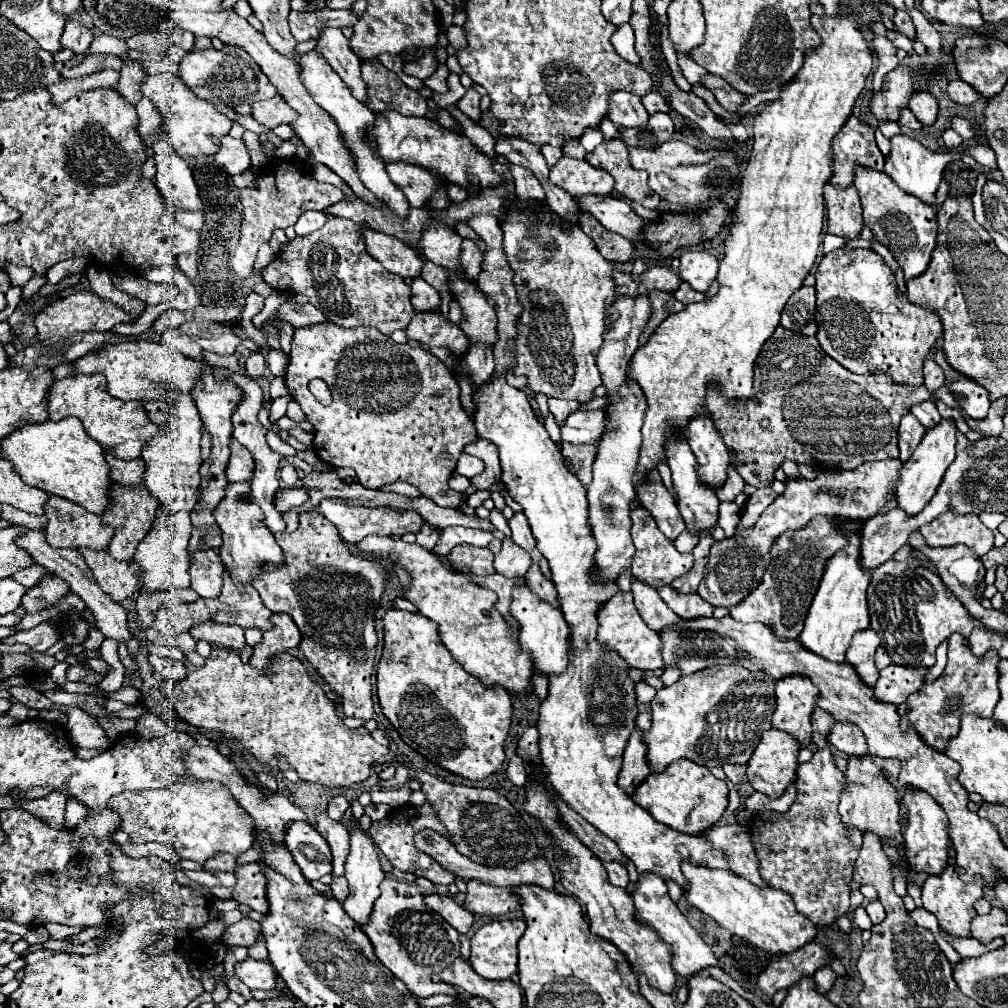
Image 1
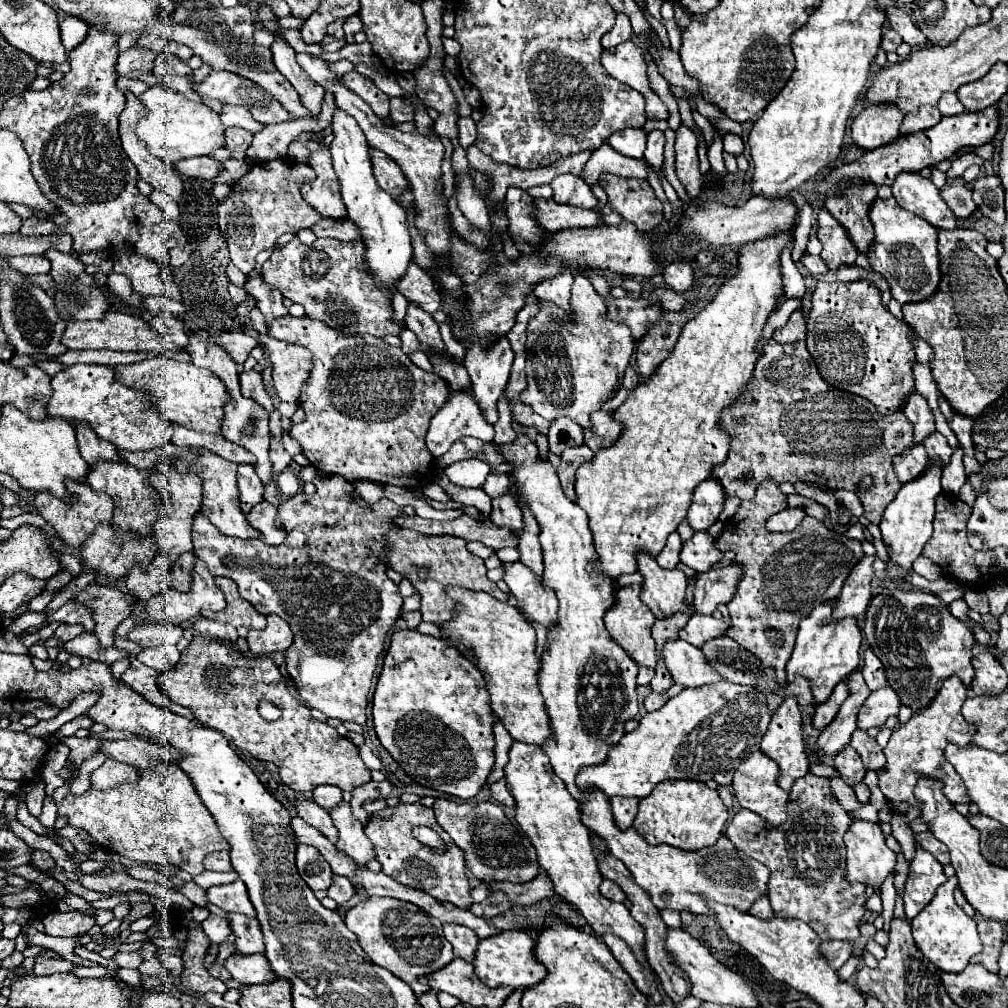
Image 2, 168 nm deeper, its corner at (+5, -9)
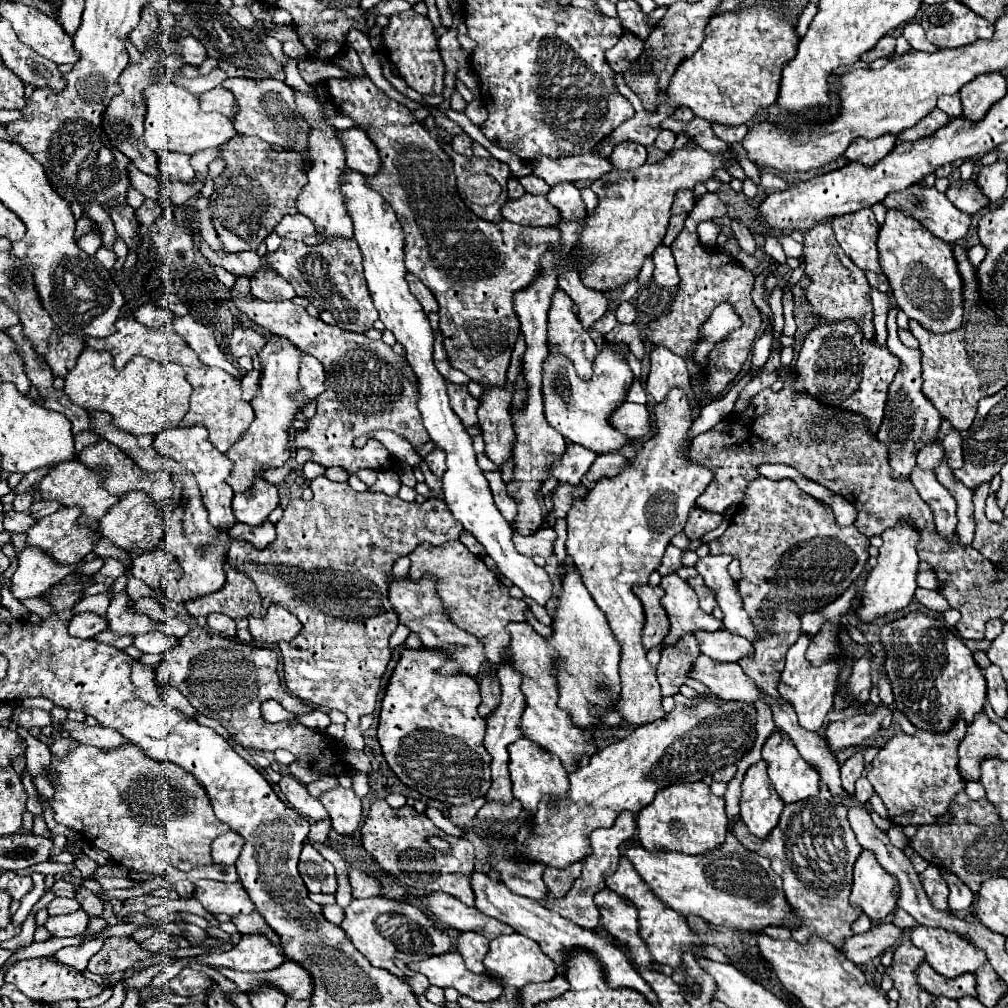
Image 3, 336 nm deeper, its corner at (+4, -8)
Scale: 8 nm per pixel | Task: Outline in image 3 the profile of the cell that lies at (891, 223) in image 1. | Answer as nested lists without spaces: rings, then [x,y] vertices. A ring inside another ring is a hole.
[[[889,209],[879,229],[877,247],[879,265],[883,275],[889,279],[893,299],[909,319],[919,321],[923,327],[935,333],[947,333],[961,325],[963,283],[949,243],[939,241],[939,237],[923,229],[919,221],[913,221],[905,213]]]

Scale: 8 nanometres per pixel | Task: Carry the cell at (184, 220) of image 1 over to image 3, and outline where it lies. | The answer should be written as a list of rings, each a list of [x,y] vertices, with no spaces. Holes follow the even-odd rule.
[[[133,163],[129,165],[129,179],[131,179],[131,187],[135,187],[137,191],[141,191],[145,197],[159,201],[161,199],[161,185],[155,177],[149,177],[145,173],[141,173]]]

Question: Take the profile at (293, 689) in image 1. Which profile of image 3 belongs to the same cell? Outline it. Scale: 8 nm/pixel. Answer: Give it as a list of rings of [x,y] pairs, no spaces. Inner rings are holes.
[[[201,627],[191,629],[181,641],[179,647],[169,651],[163,663],[157,667],[157,683],[177,687],[189,703],[203,715],[217,719],[241,747],[255,751],[275,751],[287,749],[297,761],[289,765],[289,773],[303,781],[305,785],[325,777],[349,773],[351,767],[341,755],[341,747],[335,739],[319,729],[309,729],[299,723],[299,719],[289,719],[283,723],[267,723],[261,717],[259,705],[265,699],[279,701],[287,711],[295,715],[307,715],[315,707],[291,695],[277,675],[277,653],[269,647],[255,647],[249,643],[237,643],[237,639],[227,639],[217,633],[205,631]]]

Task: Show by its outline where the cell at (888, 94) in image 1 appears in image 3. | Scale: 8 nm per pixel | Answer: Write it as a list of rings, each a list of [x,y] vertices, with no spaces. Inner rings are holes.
[[[885,133],[883,137],[875,141],[867,141],[859,137],[859,141],[851,141],[851,145],[845,151],[847,161],[859,161],[863,165],[875,165],[879,159],[883,159],[897,143],[897,137],[891,137],[891,133]]]

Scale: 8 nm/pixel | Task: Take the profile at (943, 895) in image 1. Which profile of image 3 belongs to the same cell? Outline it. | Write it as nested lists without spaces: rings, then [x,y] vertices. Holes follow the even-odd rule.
[[[917,925],[911,929],[911,941],[925,951],[925,961],[943,977],[957,977],[975,973],[987,957],[959,933],[945,933],[945,929],[931,929]]]

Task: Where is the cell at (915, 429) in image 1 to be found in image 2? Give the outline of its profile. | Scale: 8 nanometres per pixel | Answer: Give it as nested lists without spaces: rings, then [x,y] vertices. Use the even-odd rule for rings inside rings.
[[[912,446],[910,450],[906,450],[906,454],[900,454],[898,458],[894,458],[894,468],[898,474],[898,480],[902,484],[912,482],[916,478],[920,478],[928,466],[930,458],[924,450],[924,446]]]

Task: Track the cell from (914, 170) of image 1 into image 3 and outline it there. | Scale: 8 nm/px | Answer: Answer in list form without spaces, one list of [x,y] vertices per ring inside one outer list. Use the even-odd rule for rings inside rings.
[[[915,183],[915,185],[909,185],[907,189],[903,189],[899,193],[891,193],[891,195],[887,195],[883,199],[883,205],[887,209],[899,209],[905,215],[917,219],[923,227],[927,227],[933,235],[941,237],[947,243],[959,241],[967,233],[967,229],[971,225],[971,217],[967,213],[961,213],[953,203],[949,203],[945,193],[937,191],[935,187],[927,187],[927,185],[917,185]]]

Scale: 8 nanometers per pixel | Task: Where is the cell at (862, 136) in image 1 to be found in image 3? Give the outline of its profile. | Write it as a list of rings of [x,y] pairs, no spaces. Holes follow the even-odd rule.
[[[861,209],[831,221],[835,237],[845,251],[845,255],[861,269],[871,269],[881,273],[877,261],[877,233],[879,223],[873,215],[873,209]]]

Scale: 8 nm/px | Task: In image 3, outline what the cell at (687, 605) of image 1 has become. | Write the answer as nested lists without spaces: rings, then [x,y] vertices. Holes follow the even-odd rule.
[[[717,629],[715,633],[693,633],[699,649],[703,655],[715,659],[715,661],[739,661],[741,657],[747,657],[753,653],[753,645],[739,637],[737,633],[727,633],[725,629]]]

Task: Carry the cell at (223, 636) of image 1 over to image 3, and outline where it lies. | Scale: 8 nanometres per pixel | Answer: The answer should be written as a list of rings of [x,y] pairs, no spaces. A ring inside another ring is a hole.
[[[211,613],[207,617],[207,627],[223,637],[235,637],[235,621],[223,613]]]

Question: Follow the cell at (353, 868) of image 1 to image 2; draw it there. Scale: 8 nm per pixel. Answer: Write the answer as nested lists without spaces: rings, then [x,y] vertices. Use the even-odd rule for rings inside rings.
[[[342,800],[330,810],[330,816],[338,828],[338,850],[348,854],[360,866],[366,866],[366,862],[374,858],[374,850],[364,834],[364,826],[354,818],[350,804]]]

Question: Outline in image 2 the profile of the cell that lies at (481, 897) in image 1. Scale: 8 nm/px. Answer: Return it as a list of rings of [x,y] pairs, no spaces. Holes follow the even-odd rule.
[[[540,870],[540,874],[534,880],[526,882],[522,886],[494,886],[494,884],[490,884],[490,886],[492,886],[492,892],[496,892],[496,890],[506,892],[516,902],[516,906],[532,906],[532,904],[552,898],[556,894],[554,884],[544,870]]]

